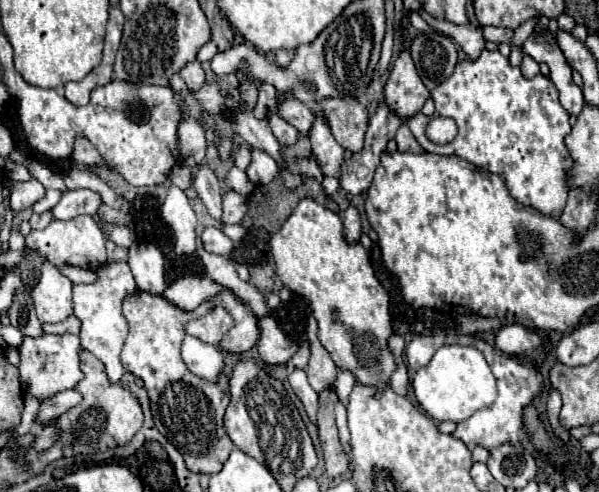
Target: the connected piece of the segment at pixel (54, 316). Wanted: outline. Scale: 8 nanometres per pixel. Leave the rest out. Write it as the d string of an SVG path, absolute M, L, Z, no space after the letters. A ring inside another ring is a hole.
M49 262L41 268L41 278L37 286L33 286L31 296L35 302L37 318L41 322L61 322L73 314L71 302L71 280L63 276L55 266Z

